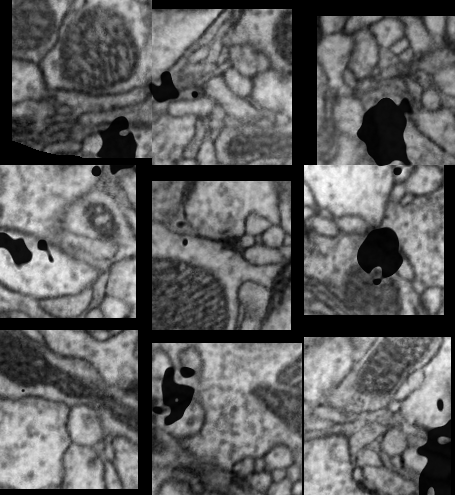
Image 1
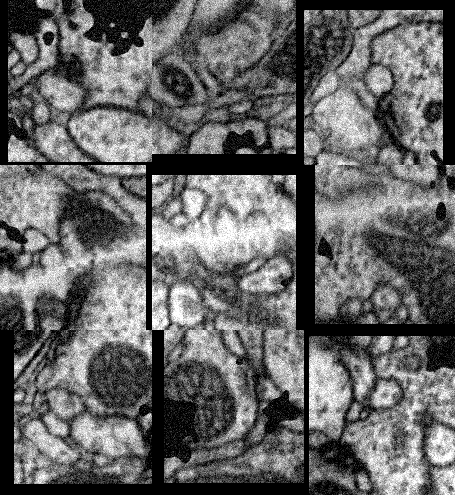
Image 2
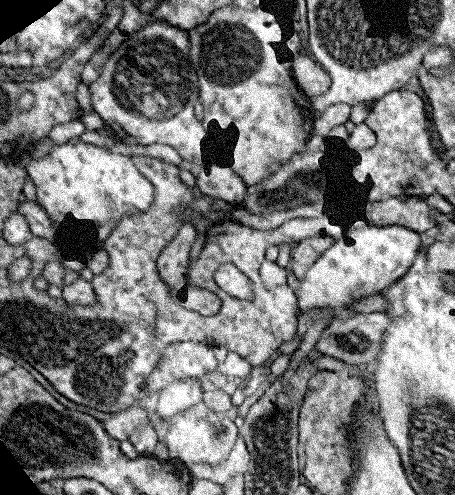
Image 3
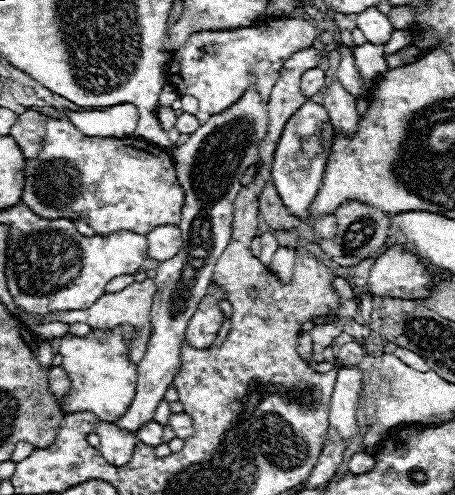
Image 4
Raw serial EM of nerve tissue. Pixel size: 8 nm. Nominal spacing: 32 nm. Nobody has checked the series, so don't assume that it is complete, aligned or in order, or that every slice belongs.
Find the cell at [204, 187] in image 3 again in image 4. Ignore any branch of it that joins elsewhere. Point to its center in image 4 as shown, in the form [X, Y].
[162, 242]

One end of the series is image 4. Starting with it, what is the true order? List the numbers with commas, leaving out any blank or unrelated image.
4, 1, 2, 3

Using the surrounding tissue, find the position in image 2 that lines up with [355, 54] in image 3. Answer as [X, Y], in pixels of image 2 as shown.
[3, 301]

